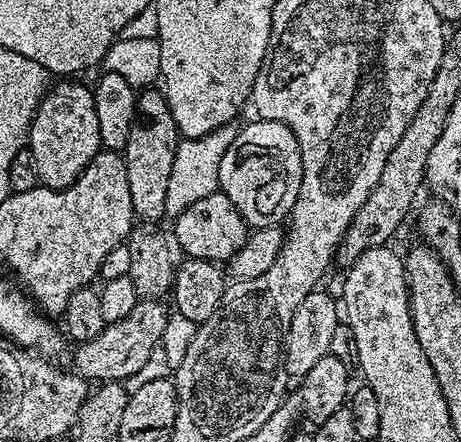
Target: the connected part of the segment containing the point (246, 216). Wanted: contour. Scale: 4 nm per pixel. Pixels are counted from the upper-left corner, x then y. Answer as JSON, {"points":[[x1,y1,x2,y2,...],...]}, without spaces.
{"points":[[259,119,253,122,237,132,234,143,222,155,218,179,219,192,226,194,245,223,257,230,279,226,283,217,285,220,291,214,302,187,302,155,290,127]]}

